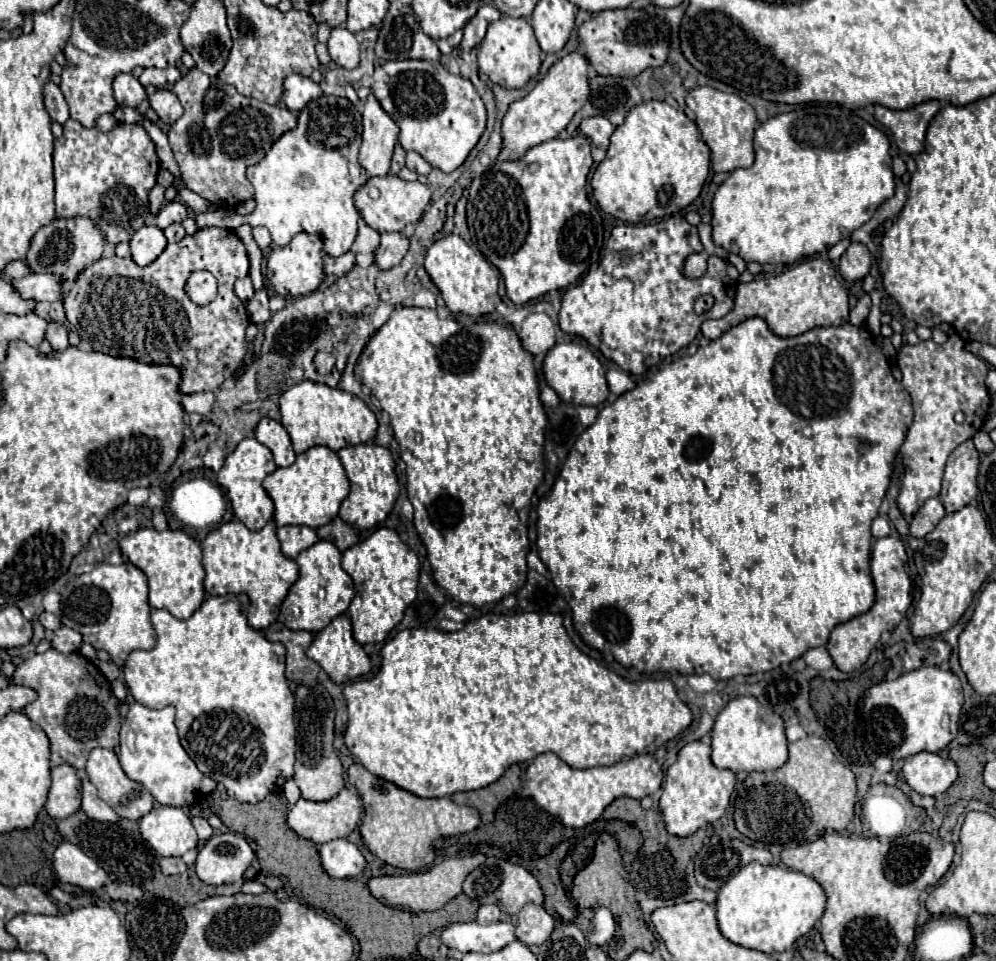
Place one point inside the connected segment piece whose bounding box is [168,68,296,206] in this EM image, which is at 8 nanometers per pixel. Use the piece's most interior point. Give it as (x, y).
(221, 132)

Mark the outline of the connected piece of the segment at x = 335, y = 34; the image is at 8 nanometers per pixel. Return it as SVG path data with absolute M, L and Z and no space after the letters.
M336 26L328 38L328 52L330 58L334 60L334 64L342 66L342 68L356 68L360 62L360 48L358 42L354 38L354 34L344 28L344 26Z

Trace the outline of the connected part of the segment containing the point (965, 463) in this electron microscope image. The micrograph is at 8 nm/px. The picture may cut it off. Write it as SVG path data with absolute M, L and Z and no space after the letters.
M966 440L950 454L944 470L940 500L948 514L964 508L976 498L976 476L978 450L974 448L972 440Z

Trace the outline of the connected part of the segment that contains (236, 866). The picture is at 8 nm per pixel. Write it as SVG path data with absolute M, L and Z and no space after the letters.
M228 832L214 834L198 852L194 862L196 874L202 882L220 886L242 880L246 868L254 860L254 852L244 836Z

